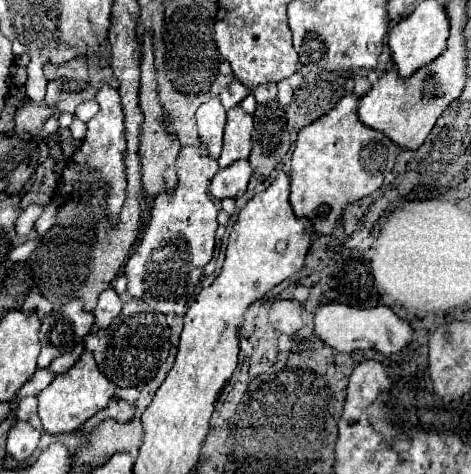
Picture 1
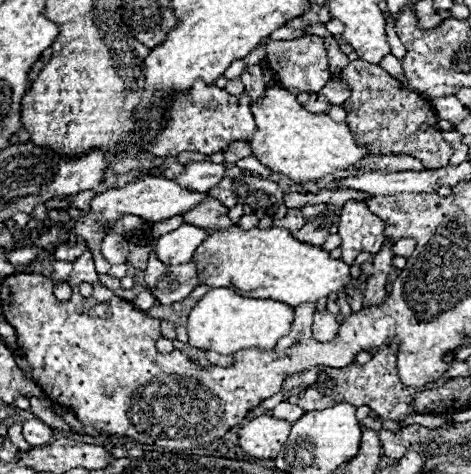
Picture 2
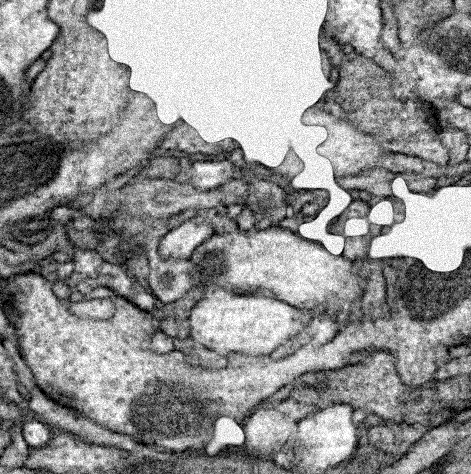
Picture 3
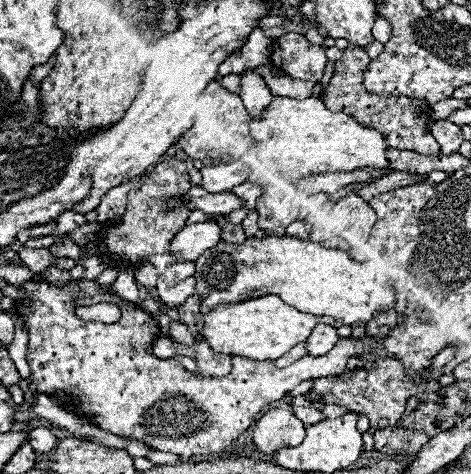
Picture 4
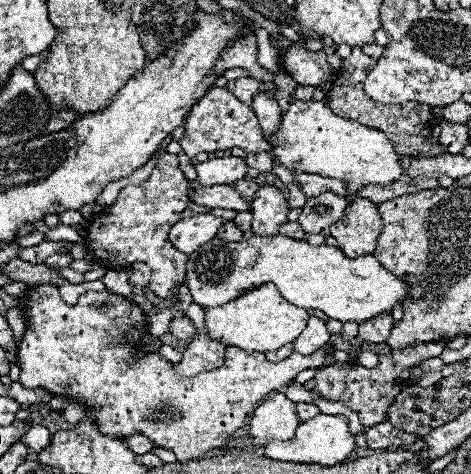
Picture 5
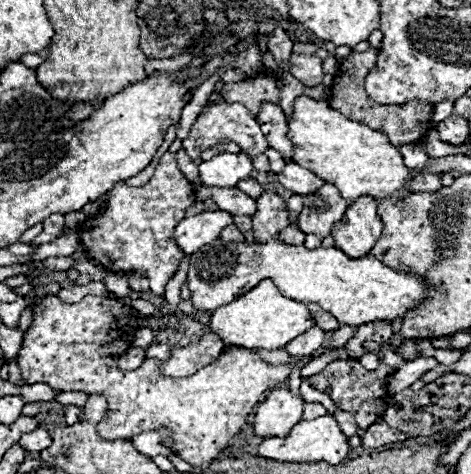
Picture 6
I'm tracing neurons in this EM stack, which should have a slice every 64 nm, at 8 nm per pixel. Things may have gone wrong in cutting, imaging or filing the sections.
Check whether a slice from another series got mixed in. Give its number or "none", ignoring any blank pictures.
1

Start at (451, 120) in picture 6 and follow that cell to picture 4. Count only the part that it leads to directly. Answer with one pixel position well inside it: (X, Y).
(445, 132)

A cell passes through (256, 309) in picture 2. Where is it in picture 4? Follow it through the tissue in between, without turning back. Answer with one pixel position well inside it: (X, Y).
(264, 329)

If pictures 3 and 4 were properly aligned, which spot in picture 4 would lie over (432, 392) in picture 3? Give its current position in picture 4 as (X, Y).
(438, 397)

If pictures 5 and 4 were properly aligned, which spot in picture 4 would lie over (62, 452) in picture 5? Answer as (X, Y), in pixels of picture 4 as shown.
(68, 457)

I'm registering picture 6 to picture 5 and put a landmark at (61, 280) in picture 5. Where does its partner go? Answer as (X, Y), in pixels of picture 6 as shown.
(61, 280)

